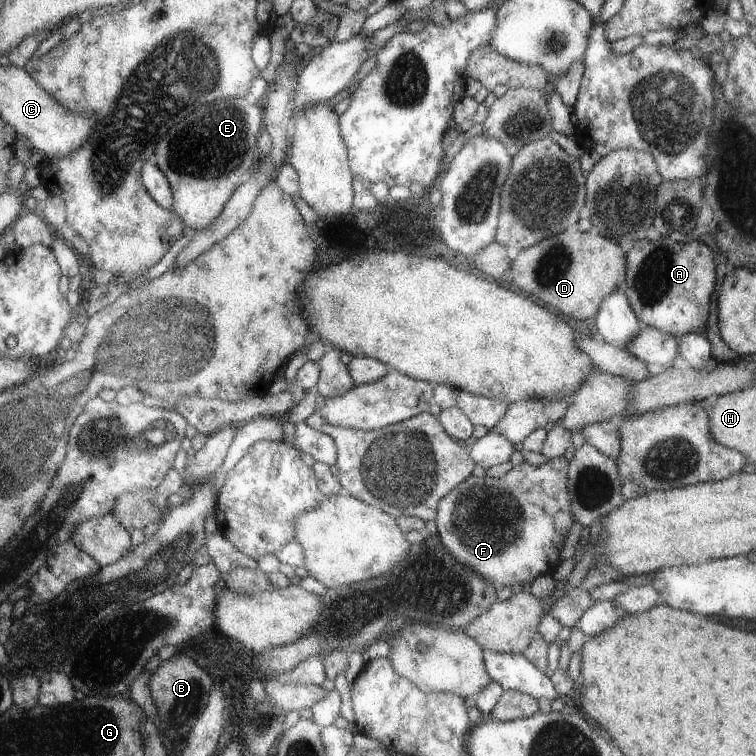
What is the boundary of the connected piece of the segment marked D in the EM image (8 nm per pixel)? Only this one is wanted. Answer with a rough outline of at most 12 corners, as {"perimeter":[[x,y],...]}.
{"perimeter":[[567,228],[466,260],[569,318],[623,284],[614,240]]}

